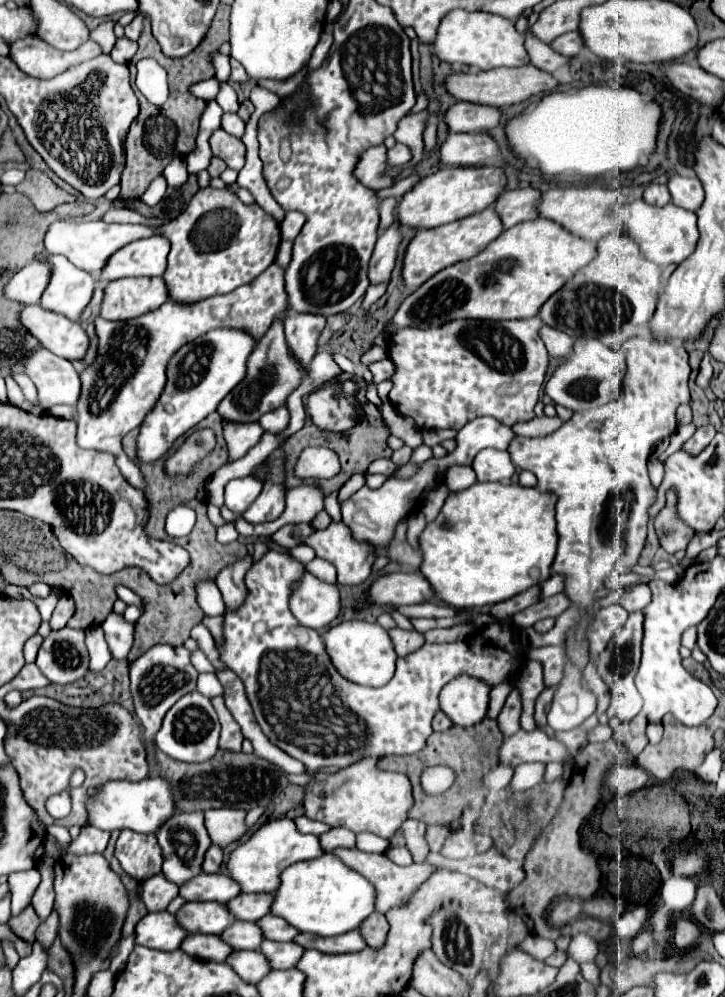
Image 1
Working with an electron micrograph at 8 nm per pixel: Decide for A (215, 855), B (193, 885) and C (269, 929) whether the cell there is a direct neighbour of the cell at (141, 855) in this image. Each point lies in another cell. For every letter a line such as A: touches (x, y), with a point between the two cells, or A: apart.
A: apart
B: apart
C: apart

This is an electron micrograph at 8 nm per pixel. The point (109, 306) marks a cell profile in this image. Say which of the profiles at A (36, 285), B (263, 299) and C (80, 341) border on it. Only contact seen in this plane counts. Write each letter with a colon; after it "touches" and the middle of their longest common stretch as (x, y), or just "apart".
A: apart
B: touches (132, 317)
C: apart

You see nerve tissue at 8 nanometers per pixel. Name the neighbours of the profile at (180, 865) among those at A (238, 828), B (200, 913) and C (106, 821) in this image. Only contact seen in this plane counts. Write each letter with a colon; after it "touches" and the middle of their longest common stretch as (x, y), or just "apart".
A: touches (206, 829)
B: apart
C: touches (165, 821)

